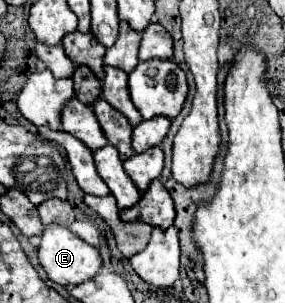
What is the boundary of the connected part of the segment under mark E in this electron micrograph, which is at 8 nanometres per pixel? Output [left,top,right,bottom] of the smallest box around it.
[39,223,101,287]

